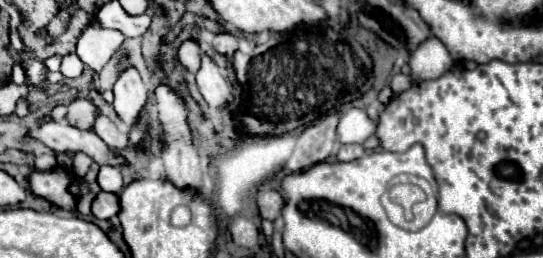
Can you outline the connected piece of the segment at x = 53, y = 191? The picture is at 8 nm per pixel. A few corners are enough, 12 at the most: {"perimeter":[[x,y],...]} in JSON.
{"perimeter":[[68,169],[32,171],[30,189],[74,211],[76,199],[66,191]]}

